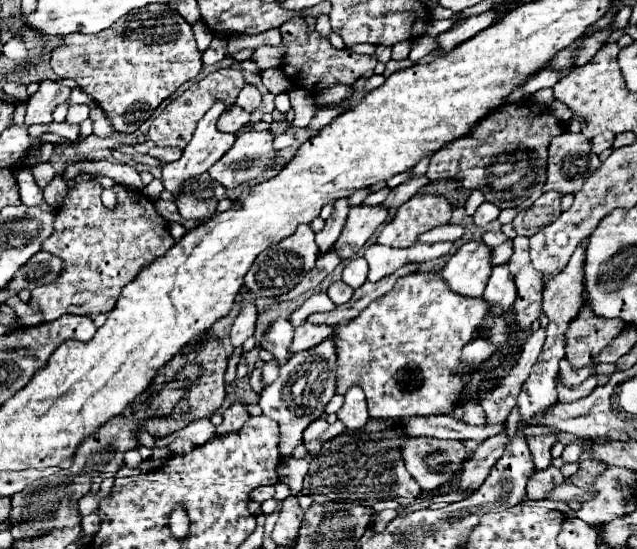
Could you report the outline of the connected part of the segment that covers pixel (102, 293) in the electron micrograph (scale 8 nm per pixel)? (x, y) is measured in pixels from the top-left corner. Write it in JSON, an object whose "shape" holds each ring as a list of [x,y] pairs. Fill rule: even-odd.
{"shape":[[[92,179],[86,183],[76,183],[68,187],[68,193],[62,201],[62,207],[56,209],[56,219],[54,219],[54,233],[42,243],[42,251],[48,251],[62,259],[62,271],[54,283],[42,285],[32,291],[32,301],[28,303],[32,309],[38,309],[44,313],[44,321],[54,321],[62,315],[98,315],[98,313],[110,313],[116,307],[116,301],[122,293],[122,289],[138,277],[138,273],[150,265],[154,259],[162,257],[172,245],[174,239],[168,231],[166,221],[158,215],[154,203],[150,197],[142,195],[140,191],[132,191],[124,185],[114,185],[114,193],[118,195],[118,205],[114,211],[108,211],[100,195],[104,187]]]}

